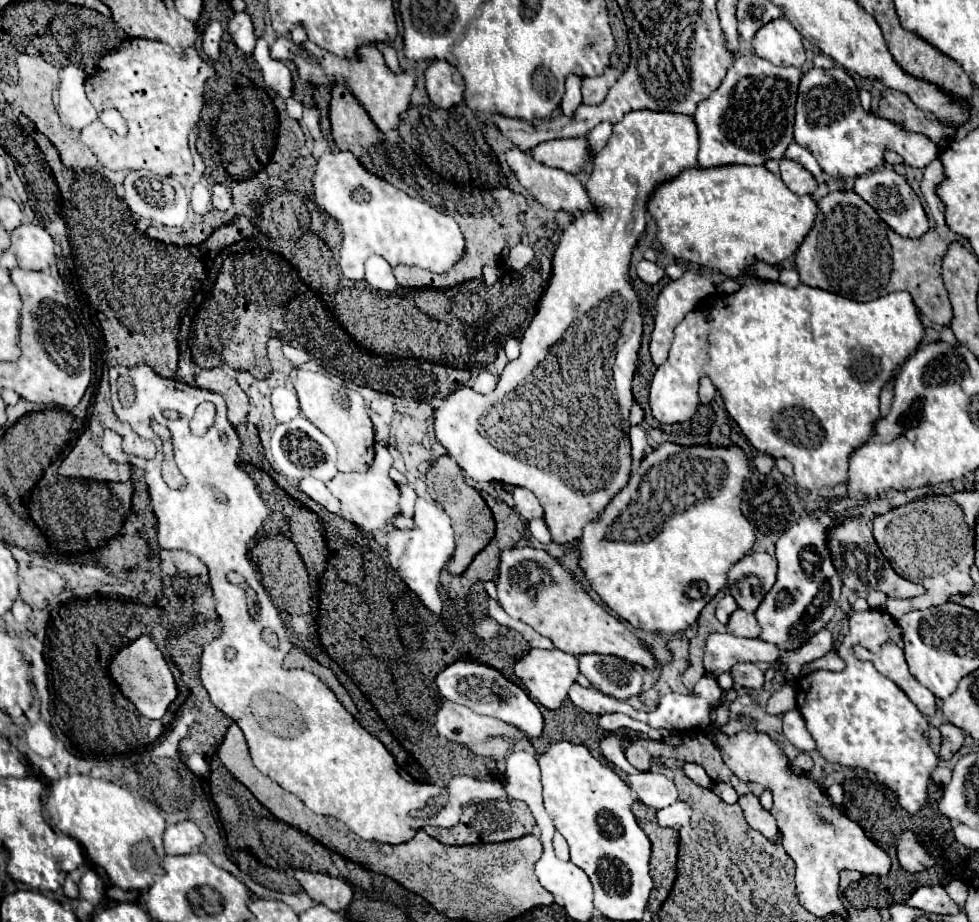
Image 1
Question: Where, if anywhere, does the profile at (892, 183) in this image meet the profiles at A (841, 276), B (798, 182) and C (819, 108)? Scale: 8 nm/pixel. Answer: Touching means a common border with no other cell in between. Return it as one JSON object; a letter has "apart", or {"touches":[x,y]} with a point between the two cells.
{"A":{"touches":[884,221]},"B":"apart","C":{"touches":[870,172]}}

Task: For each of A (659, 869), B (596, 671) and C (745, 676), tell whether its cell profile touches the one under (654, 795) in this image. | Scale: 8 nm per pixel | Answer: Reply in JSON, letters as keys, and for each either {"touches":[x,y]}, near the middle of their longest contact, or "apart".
{"A":{"touches":[646,804]},"B":"apart","C":"apart"}

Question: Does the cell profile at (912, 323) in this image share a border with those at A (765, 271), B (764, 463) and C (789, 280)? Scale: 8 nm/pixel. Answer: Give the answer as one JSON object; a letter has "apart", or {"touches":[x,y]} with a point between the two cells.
{"A":{"touches":[765,279]},"B":{"touches":[767,454]},"C":{"touches":[787,285]}}

